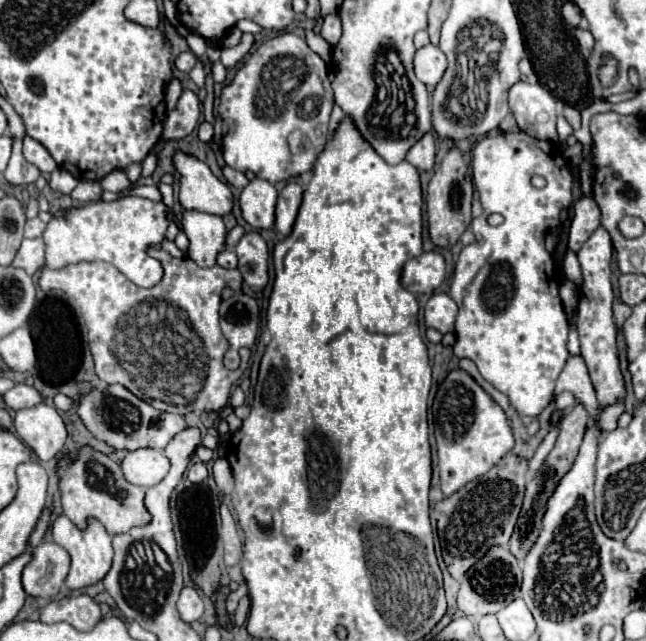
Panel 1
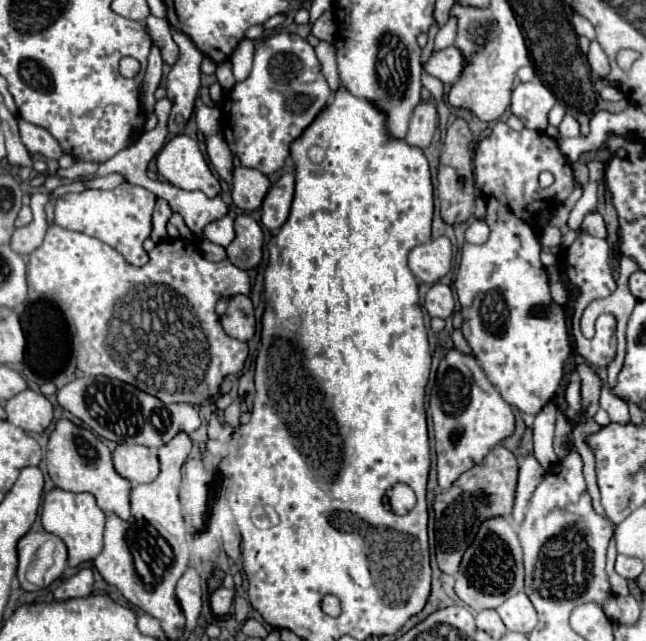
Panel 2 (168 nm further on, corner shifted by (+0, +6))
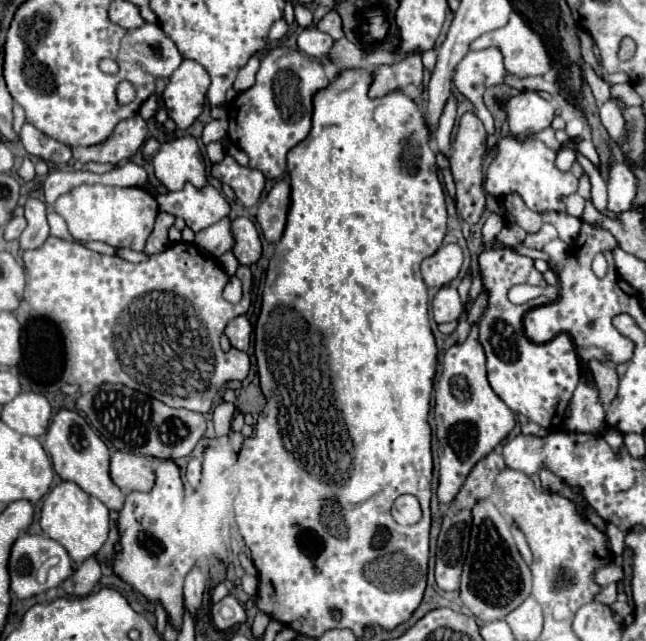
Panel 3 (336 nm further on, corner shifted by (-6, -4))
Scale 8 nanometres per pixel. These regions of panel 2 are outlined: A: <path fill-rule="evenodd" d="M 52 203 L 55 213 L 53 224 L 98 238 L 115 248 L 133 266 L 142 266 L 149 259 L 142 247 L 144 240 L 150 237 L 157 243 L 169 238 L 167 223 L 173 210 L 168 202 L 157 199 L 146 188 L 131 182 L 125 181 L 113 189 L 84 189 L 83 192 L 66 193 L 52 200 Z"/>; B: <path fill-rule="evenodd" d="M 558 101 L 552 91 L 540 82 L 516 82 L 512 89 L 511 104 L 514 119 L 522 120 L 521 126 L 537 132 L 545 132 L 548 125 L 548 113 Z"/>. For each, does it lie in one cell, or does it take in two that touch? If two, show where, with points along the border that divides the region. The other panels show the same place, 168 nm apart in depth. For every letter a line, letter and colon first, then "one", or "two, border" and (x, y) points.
A: two, border (157, 199), (151, 215), (149, 236)
B: one

